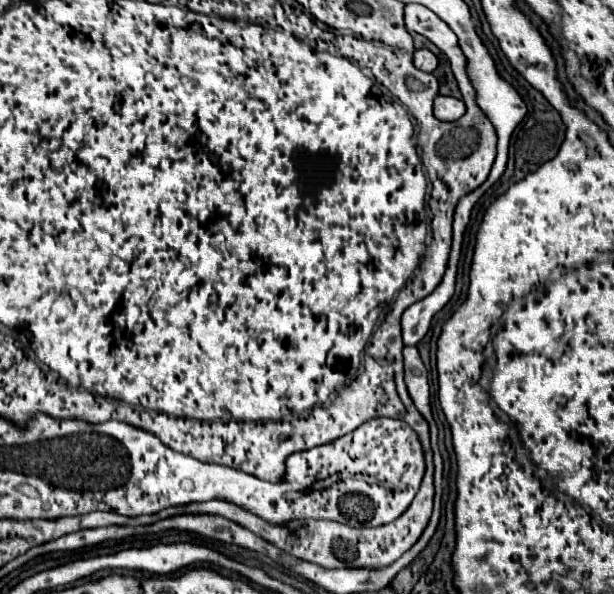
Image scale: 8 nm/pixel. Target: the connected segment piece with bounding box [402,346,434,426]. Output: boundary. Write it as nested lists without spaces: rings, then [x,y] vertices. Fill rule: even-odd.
[[[404,346],[402,350],[404,354],[404,380],[406,380],[406,388],[408,394],[414,402],[414,406],[418,408],[418,412],[426,418],[426,422],[430,426],[434,426],[432,414],[430,414],[430,392],[428,392],[428,372],[420,360],[420,354],[414,346]]]

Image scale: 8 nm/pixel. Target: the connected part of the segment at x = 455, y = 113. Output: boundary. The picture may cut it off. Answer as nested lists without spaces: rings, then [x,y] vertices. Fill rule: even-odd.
[[[436,96],[434,100],[434,116],[444,122],[454,122],[466,112],[466,106],[462,100],[452,96]]]

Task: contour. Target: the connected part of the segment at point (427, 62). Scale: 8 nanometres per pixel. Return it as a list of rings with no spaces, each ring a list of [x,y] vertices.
[[[416,50],[414,52],[414,66],[422,72],[434,72],[438,66],[438,58],[430,50]]]

